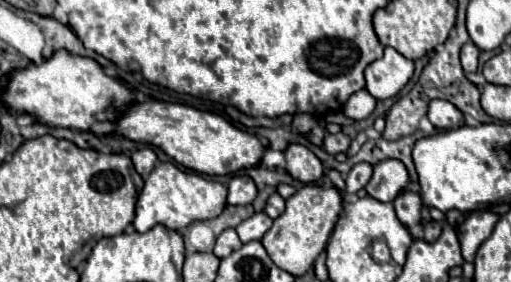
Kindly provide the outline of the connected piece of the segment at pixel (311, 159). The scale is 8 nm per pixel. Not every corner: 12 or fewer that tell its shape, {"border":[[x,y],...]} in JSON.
{"border":[[299,142],[287,146],[287,172],[305,184],[323,176],[321,160]]}

